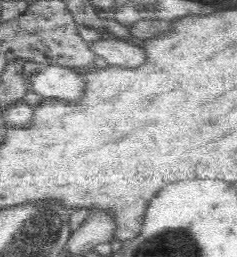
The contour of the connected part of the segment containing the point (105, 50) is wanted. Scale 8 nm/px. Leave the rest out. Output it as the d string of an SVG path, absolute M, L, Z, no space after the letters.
M100 40L89 44L97 55L103 58L109 66L124 69L138 69L148 61L148 52L136 43L124 40Z

